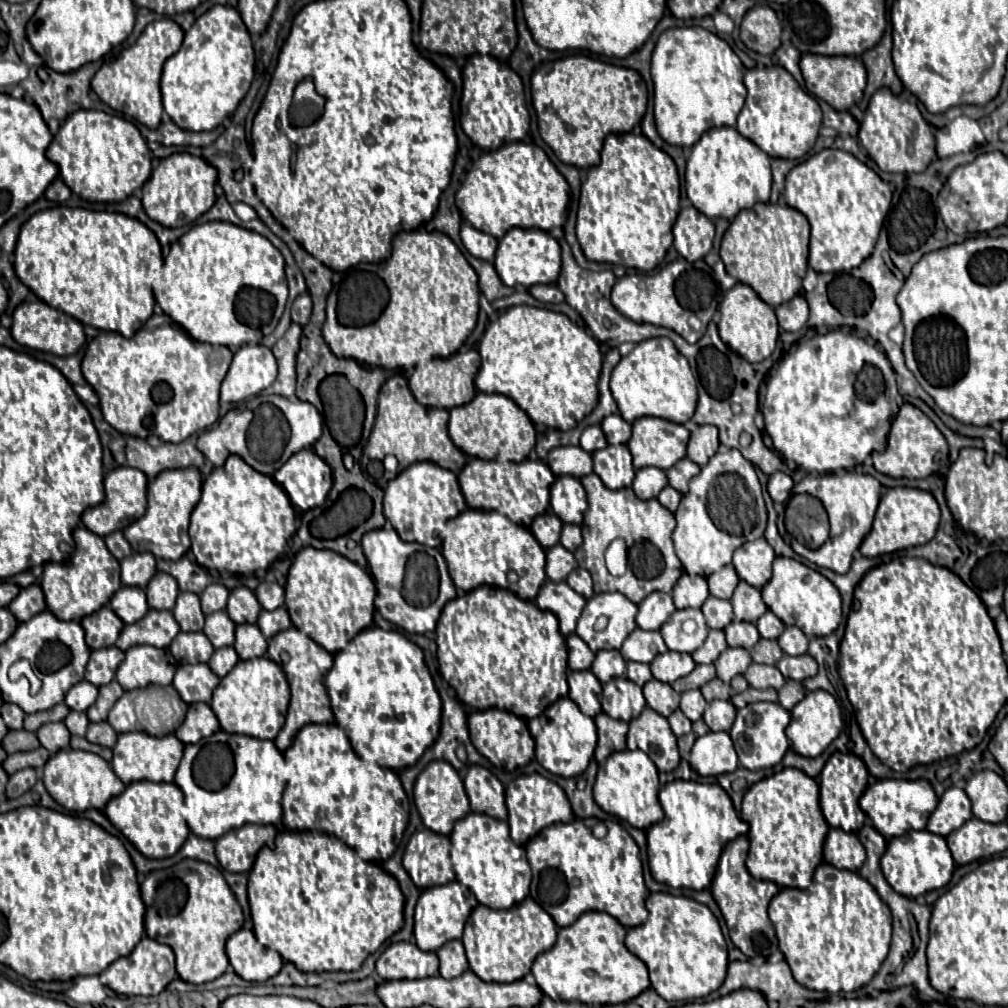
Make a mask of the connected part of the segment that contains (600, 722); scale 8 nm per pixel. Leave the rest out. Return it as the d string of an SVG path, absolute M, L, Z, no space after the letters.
M601 713L595 717L595 725L597 725L597 735L599 735L595 759L599 763L603 763L611 753L627 749L627 745L625 745L625 737L627 737L627 729L629 729L627 723L611 719L609 715Z

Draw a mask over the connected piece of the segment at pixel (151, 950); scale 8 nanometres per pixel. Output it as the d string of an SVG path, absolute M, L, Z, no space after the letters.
M143 937L131 955L111 963L98 977L105 987L113 989L119 995L159 995L167 987L167 983L177 977L175 957L171 947Z

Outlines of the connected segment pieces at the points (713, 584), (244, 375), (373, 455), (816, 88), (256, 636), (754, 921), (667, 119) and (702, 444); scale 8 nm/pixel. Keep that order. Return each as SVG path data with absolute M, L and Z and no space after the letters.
M725 567L713 575L707 577L707 583L709 583L709 593L717 599L731 599L737 583L739 583L739 577L735 573L733 567Z
M243 345L235 351L231 367L221 383L221 401L239 403L263 389L277 377L277 361L265 345Z
M393 375L381 387L377 419L375 419L373 431L369 435L365 455L369 459L383 459L387 453L393 453L399 461L399 469L405 469L419 461L431 461L431 463L459 475L459 471L465 467L467 459L465 459L465 453L459 451L453 445L453 441L449 439L447 421L449 421L447 409L433 409L433 407L419 405L415 401L415 397L411 395L407 379L401 375Z
M803 55L801 71L805 77L805 87L815 97L827 101L835 111L847 111L853 103L859 103L867 85L867 71L859 57L823 57L823 55Z
M245 623L243 627L235 629L235 643L233 643L239 659L255 659L267 653L267 639L259 631L257 625Z
M745 835L737 837L727 845L727 849L719 859L717 873L711 883L711 893L725 917L729 937L735 943L735 947L741 949L747 957L769 957L773 951L777 951L777 937L767 917L767 907L769 901L779 893L779 887L771 881L757 881L749 875L745 867L747 849L749 849L749 841Z
M701 27L663 31L651 57L655 127L661 139L677 147L693 147L703 131L735 125L747 97L743 71L739 57L715 33Z
M703 425L691 431L689 447L687 447L687 457L695 461L699 467L703 467L711 455L717 453L719 439L717 439L717 427L713 425Z

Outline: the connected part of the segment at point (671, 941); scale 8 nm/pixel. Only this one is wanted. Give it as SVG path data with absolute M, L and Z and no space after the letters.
M651 893L647 911L647 921L627 931L625 947L647 965L651 989L665 1001L693 1001L717 991L727 975L729 961L723 931L709 907L683 895Z

